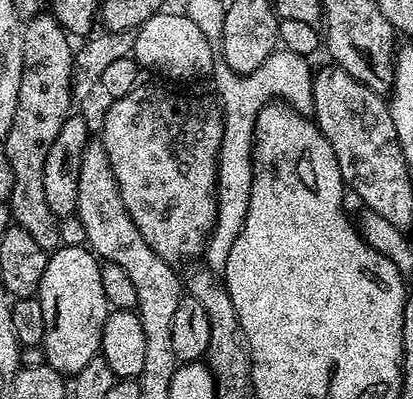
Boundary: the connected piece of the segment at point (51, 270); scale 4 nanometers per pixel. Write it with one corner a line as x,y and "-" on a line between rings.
62,245
46,258
44,279
36,294
40,307
44,307
44,339
40,349
41,352
46,352
45,364
51,365
57,373
63,375
78,373
90,360
99,356
102,348
102,332
108,312
101,282
101,269
99,258
95,257
89,248
81,245

